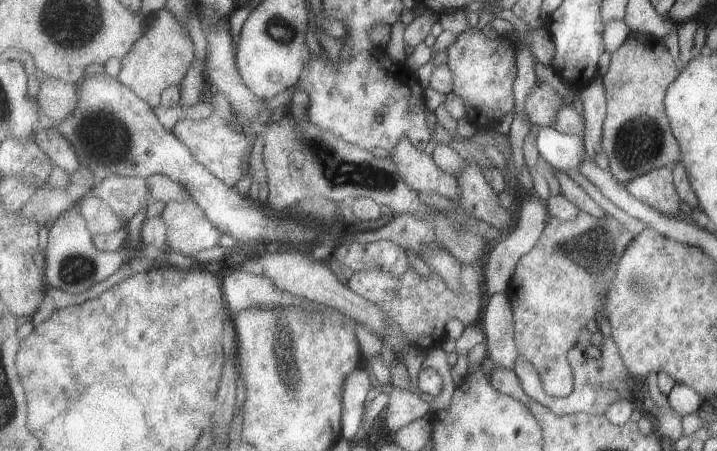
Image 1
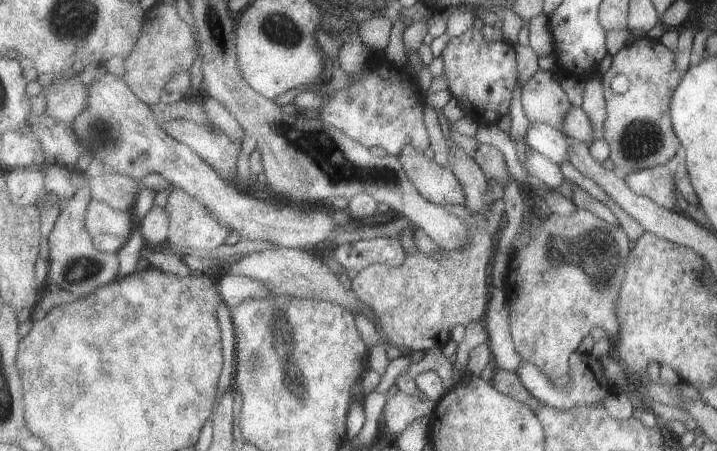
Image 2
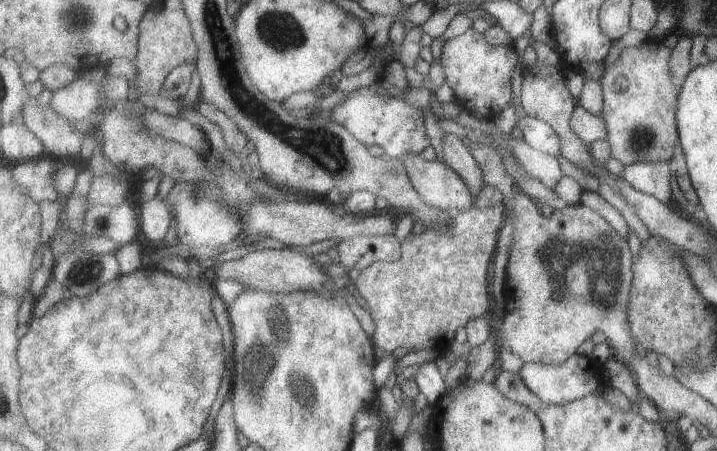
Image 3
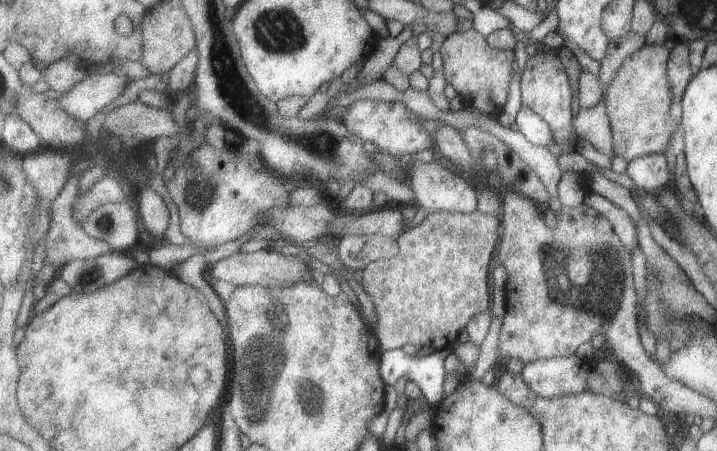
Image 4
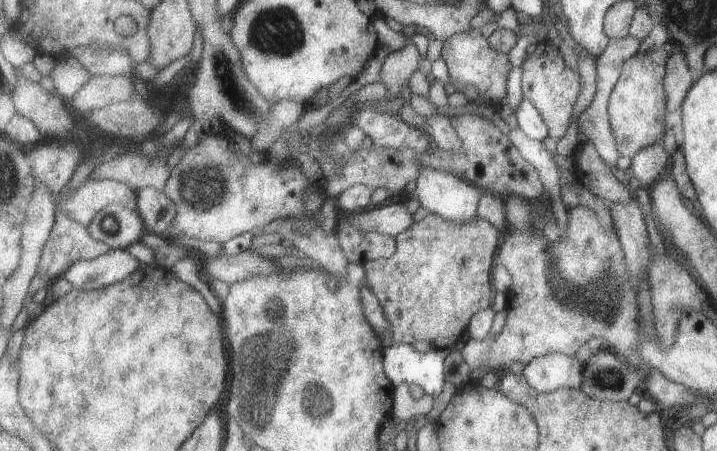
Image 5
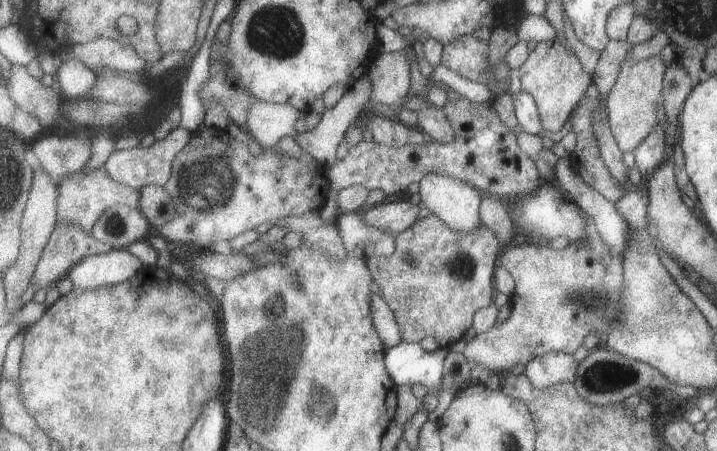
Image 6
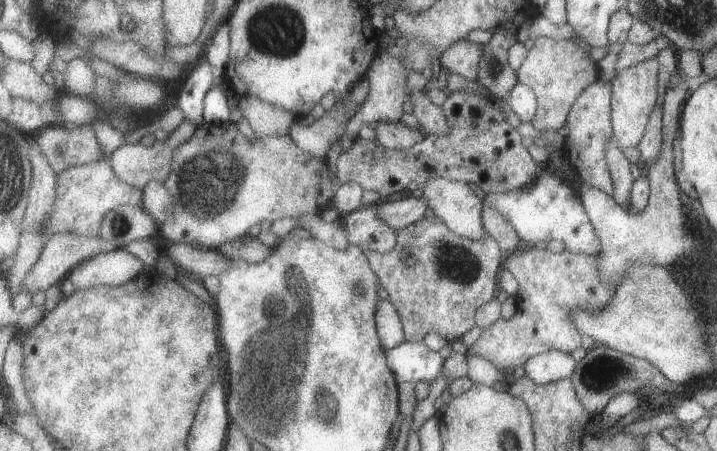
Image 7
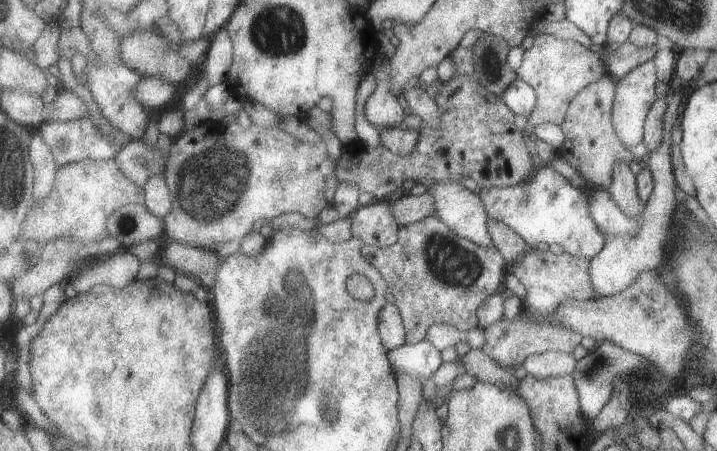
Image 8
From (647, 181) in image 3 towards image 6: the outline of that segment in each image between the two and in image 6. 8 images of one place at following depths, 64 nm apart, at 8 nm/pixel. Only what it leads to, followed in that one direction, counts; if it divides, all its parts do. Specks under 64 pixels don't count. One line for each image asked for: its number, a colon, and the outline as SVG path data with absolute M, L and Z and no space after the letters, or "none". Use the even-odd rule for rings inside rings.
4: M655 152L633 158L627 164L625 174L633 180L637 190L645 190L645 194L655 194L655 196L671 182L671 174L667 170L667 158Z
5: M663 142L649 144L645 148L639 148L639 152L631 158L629 174L639 180L643 188L651 188L655 180L659 180L669 170L669 156L665 154Z
6: M655 122L653 130L639 142L633 150L635 170L643 176L643 180L665 160L665 132L659 122Z

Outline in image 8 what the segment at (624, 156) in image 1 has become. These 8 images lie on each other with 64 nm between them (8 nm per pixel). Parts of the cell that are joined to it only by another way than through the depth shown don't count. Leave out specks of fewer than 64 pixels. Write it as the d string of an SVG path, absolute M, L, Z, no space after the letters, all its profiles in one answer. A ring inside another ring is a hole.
M653 60L633 68L631 72L627 72L627 76L615 80L615 98L613 98L613 112L611 112L611 122L613 122L613 130L619 138L619 142L623 142L623 146L633 148L637 144L643 144L643 134L645 134L645 118L649 114L651 104L659 98L655 94L655 84L657 84L657 72L653 66Z

